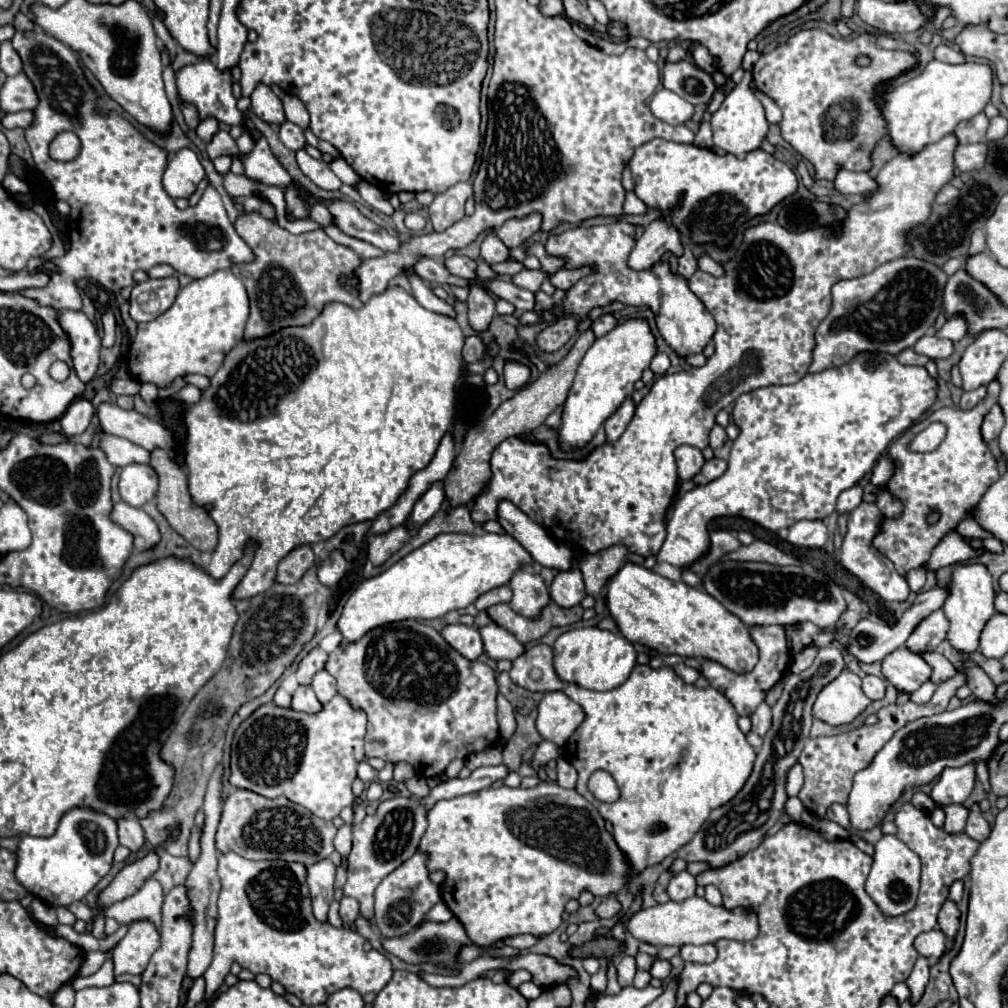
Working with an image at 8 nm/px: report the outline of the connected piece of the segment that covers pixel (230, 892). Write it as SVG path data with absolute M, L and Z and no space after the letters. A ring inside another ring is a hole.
M227 852L219 856L217 874L221 880L219 916L213 962L203 974L207 980L205 1000L211 1000L221 988L233 962L239 962L253 974L269 974L303 1004L323 1004L327 996L341 988L357 990L371 1004L391 980L391 962L377 950L365 952L365 940L357 932L315 920L305 880L307 868L303 864L283 860L253 862Z

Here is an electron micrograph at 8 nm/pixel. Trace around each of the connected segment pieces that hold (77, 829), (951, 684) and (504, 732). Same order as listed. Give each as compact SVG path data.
M89 808L69 810L51 838L21 836L15 876L19 884L53 906L69 906L83 900L95 884L111 870L113 852L119 846L117 822Z
M957 672L957 676L945 680L937 692L933 694L933 698L919 706L919 704L913 704L913 702L907 702L903 706L885 706L877 712L879 716L879 722L875 726L861 726L853 732L847 732L847 734L837 734L837 736L821 736L821 738L811 738L801 756L799 756L799 764L803 766L803 774L805 774L805 784L799 792L799 798L801 802L805 804L805 808L809 812L813 812L815 816L825 816L825 810L833 804L833 802L841 802L841 804L847 804L847 796L849 796L849 790L851 790L851 784L853 784L853 776L855 772L863 770L869 766L869 762L873 760L873 756L885 746L885 742L899 730L903 728L907 722L911 720L917 720L917 718L923 718L923 716L933 716L933 714L941 714L947 710L947 704L949 700L955 696L957 688L961 688L965 684L965 676L961 676L961 672Z
M499 694L497 698L497 718L499 718L499 730L501 730L501 740L503 744L507 744L513 736L513 728L515 728L515 714L511 704Z

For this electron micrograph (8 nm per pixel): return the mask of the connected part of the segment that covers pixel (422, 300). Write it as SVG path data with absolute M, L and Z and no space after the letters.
M407 272L405 274L407 278L409 278L409 282L411 282L411 290L413 290L413 296L415 296L415 300L423 306L423 308L427 308L427 310L433 310L433 312L437 312L437 314L443 314L443 316L449 316L449 318L455 318L455 308L453 306L449 306L445 300L441 300L441 298L437 298L435 294L433 294L433 290L417 276L417 274L413 274L413 272Z

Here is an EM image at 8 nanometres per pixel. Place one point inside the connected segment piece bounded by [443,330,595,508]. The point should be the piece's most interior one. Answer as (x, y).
(527, 410)

